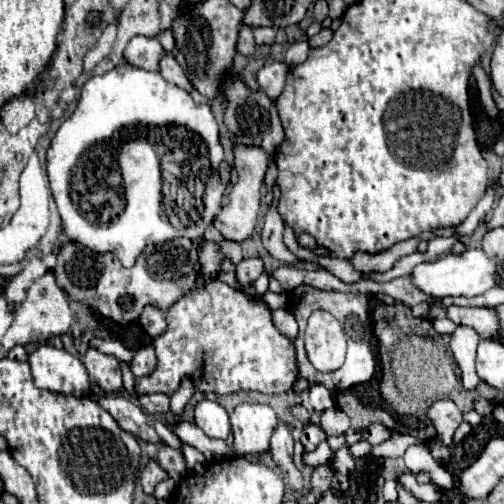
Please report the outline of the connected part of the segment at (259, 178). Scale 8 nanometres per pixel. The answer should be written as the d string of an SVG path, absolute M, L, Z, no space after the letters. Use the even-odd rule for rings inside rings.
M235 146L235 170L239 174L239 182L233 186L233 190L229 194L229 204L223 206L223 210L213 220L213 226L221 232L223 240L231 240L231 242L241 244L247 238L251 238L255 224L257 224L259 200L261 200L259 190L263 184L267 162L269 162L269 154L265 154L265 150L255 148L255 146Z

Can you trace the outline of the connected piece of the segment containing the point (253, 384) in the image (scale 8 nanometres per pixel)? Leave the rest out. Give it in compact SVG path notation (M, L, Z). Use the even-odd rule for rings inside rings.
M221 280L207 282L203 288L193 288L179 302L175 302L167 314L167 332L155 338L157 366L149 376L135 378L137 396L163 392L173 396L179 384L189 378L195 392L201 394L231 394L239 390L257 390L261 394L279 394L293 390L298 377L296 353L291 340L283 336L271 322L271 310L263 300L255 300L239 290L233 290Z

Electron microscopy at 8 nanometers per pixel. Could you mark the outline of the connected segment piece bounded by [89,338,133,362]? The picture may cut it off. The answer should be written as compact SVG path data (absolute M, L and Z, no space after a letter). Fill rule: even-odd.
M93 338L93 340L89 342L89 346L95 348L95 350L99 350L99 352L103 352L103 354L109 354L109 356L115 356L115 358L119 358L119 360L125 360L125 362L131 362L131 356L133 356L133 352L127 350L127 348L125 348L121 342L117 342L117 340Z

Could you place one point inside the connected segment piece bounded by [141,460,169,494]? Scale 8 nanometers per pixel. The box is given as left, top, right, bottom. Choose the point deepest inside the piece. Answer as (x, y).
(153, 474)

